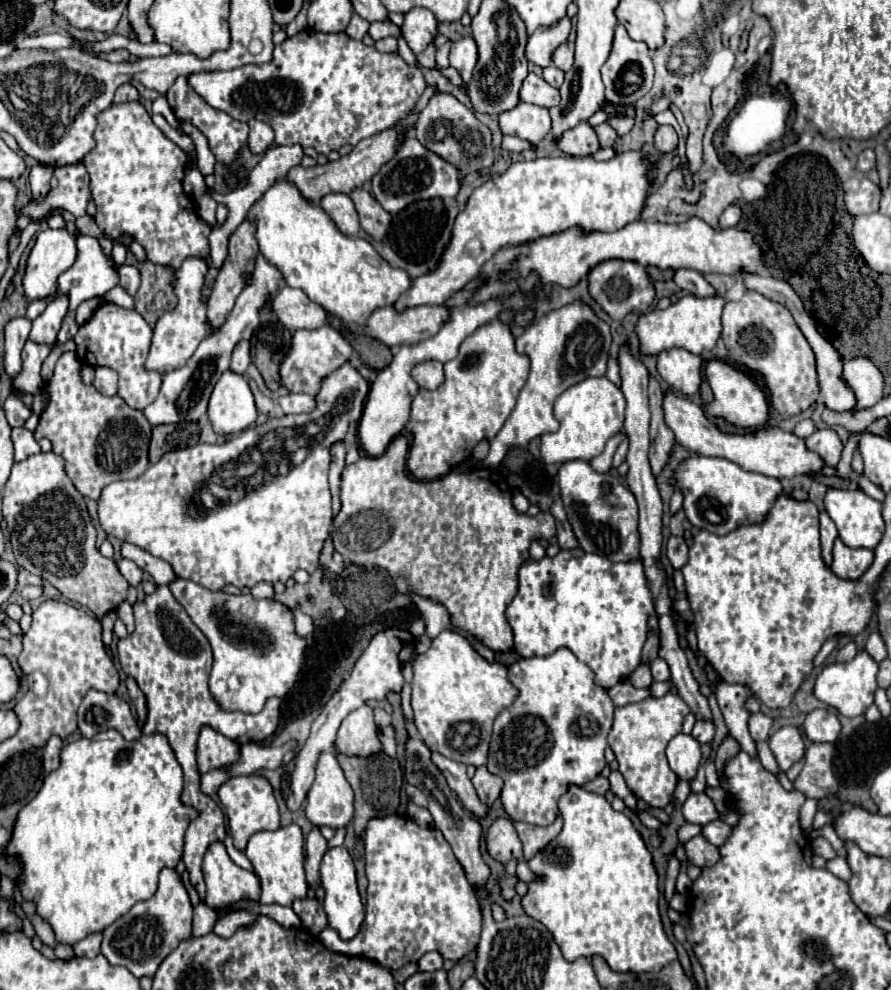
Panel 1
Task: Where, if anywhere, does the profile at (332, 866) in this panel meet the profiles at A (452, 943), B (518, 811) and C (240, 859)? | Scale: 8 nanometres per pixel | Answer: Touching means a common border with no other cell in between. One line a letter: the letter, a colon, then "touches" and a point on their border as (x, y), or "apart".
A: touches (357, 931)
B: apart
C: apart

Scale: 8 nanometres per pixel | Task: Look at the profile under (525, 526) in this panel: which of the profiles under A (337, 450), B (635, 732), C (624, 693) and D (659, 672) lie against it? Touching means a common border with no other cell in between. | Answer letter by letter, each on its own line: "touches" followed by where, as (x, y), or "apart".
A: touches (339, 492)
B: apart
C: apart
D: apart

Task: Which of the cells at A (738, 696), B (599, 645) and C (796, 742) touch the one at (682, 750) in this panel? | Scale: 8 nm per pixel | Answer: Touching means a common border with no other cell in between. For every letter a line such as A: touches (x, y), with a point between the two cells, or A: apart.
A: apart
B: apart
C: apart

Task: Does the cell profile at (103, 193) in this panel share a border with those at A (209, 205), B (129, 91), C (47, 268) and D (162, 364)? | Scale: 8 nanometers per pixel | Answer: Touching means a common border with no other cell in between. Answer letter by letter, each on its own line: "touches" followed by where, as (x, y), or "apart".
A: touches (201, 217)
B: touches (126, 101)
C: apart
D: touches (191, 257)

